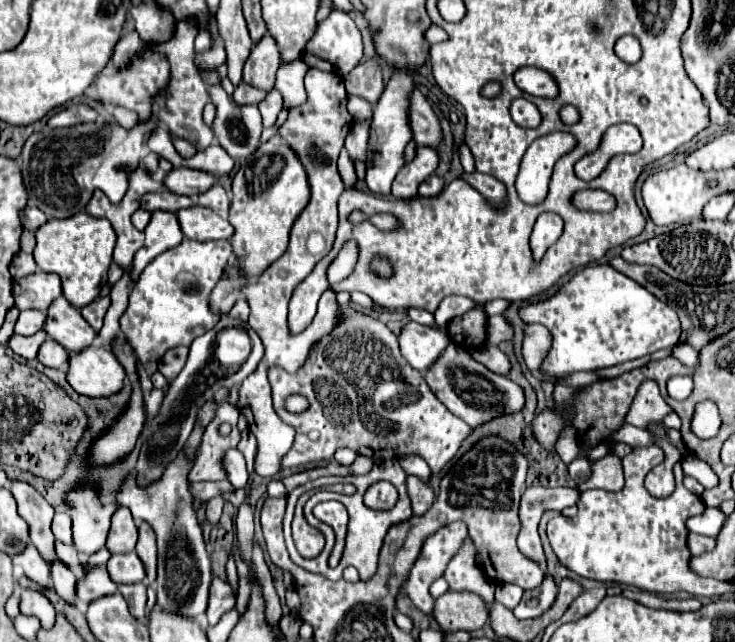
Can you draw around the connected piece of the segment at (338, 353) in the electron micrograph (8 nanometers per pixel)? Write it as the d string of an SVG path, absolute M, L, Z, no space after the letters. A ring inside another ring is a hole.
M342 307L340 309L342 321L332 331L332 335L326 335L316 343L312 349L312 355L296 371L296 375L288 375L280 367L272 367L268 373L270 385L272 385L272 399L274 399L274 411L278 417L292 425L296 431L292 449L284 455L282 467L294 469L298 465L306 465L312 461L324 461L332 459L336 449L348 447L354 449L358 455L366 455L372 461L384 461L384 459L398 459L402 455L420 455L432 469L432 473L440 473L440 469L458 453L462 441L470 435L472 427L466 425L462 419L452 415L428 389L422 373L412 369L408 361L400 355L398 349L398 337L380 321L374 321L372 317ZM290 395L302 395L308 399L308 409L302 413L290 413L284 405L286 397Z

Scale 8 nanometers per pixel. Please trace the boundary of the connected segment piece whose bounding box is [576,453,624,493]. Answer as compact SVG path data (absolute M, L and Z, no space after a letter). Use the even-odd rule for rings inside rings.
M607 454L601 459L591 462L592 475L584 483L576 488L580 493L590 489L608 489L608 491L620 491L624 487L624 473L620 458L613 454Z

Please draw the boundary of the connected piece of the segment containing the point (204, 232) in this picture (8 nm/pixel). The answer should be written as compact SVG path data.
M200 205L180 209L178 211L182 233L194 241L216 241L216 239L230 239L234 233L228 219L220 217L212 209L204 209Z

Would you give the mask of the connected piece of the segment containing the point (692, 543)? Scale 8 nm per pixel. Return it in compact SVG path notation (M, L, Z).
M688 535L688 547L692 551L692 555L700 555L706 551L712 551L716 547L716 539L714 537L704 537L704 535Z

